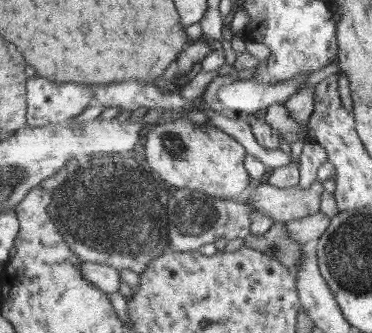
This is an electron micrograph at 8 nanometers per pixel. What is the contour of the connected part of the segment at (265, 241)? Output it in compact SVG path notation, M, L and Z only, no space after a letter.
M274 222L270 229L261 235L249 234L244 239L245 245L251 249L265 252L281 260L289 267L297 279L299 264L303 256L303 244L295 241L287 233L287 225L281 222Z

